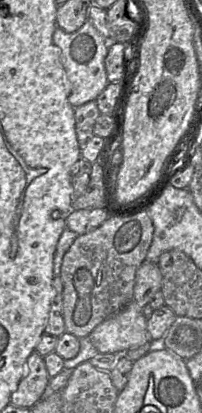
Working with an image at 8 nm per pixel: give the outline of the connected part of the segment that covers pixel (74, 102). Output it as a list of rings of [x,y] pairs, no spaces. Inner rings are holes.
[[[86,20],[81,28],[72,33],[67,33],[57,26],[53,34],[53,42],[59,48],[63,67],[70,83],[68,100],[71,106],[76,108],[96,100],[109,83],[105,69],[108,42],[89,20]]]

